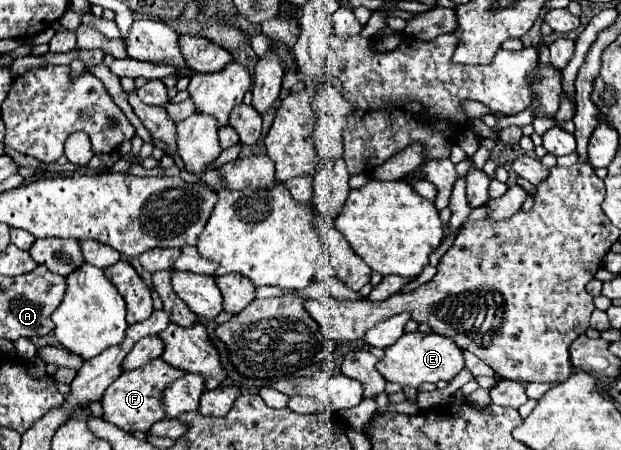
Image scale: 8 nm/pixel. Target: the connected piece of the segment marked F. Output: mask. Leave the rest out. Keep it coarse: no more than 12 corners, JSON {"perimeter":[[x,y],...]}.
{"perimeter":[[160,357],[104,393],[104,421],[142,431],[164,419],[168,383],[184,375]]}

